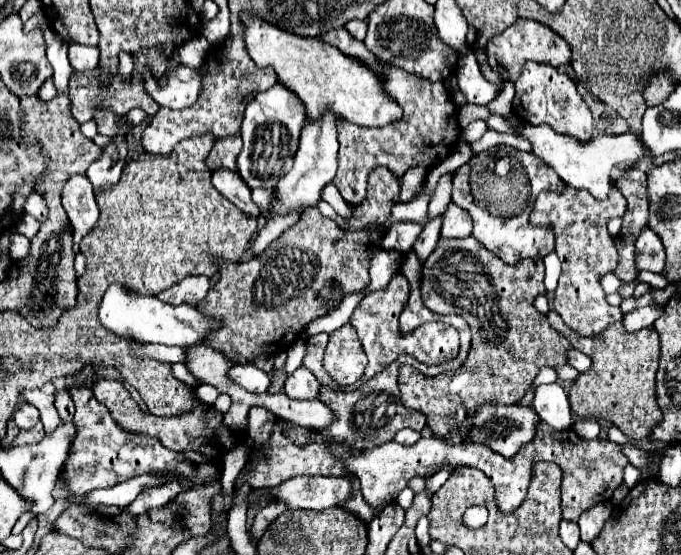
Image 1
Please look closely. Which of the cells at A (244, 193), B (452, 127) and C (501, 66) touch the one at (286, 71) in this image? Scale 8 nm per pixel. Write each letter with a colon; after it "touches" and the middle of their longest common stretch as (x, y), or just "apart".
A: apart
B: touches (382, 88)
C: apart

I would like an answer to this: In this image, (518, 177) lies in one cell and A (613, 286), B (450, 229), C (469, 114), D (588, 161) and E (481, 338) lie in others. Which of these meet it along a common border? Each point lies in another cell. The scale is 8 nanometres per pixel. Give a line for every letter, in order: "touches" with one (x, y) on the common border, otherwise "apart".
A: apart
B: touches (468, 214)
C: apart
D: touches (549, 167)
E: touches (498, 256)

